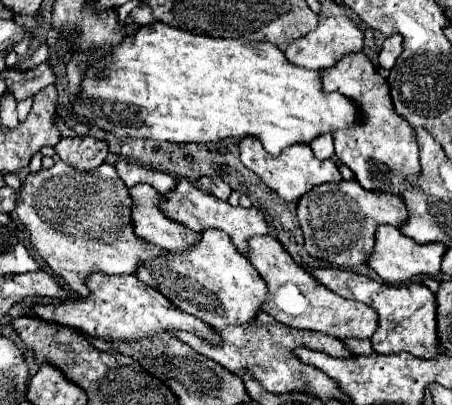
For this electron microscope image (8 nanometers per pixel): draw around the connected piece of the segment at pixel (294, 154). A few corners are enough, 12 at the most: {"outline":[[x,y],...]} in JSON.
{"outline":[[243,137],[241,163],[287,201],[313,185],[341,181],[331,159],[309,145],[269,157],[261,141]]}

